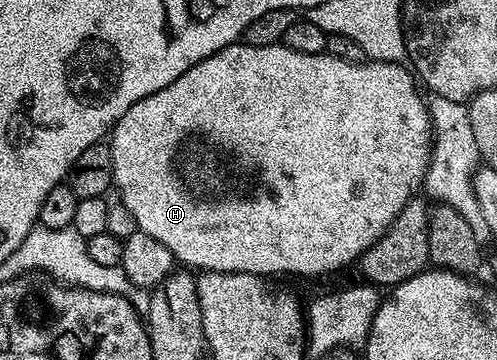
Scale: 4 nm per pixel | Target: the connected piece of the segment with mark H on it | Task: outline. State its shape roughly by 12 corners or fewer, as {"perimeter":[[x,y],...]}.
{"perimeter":[[230,44],[111,129],[138,231],[323,276],[430,161],[402,63]]}

